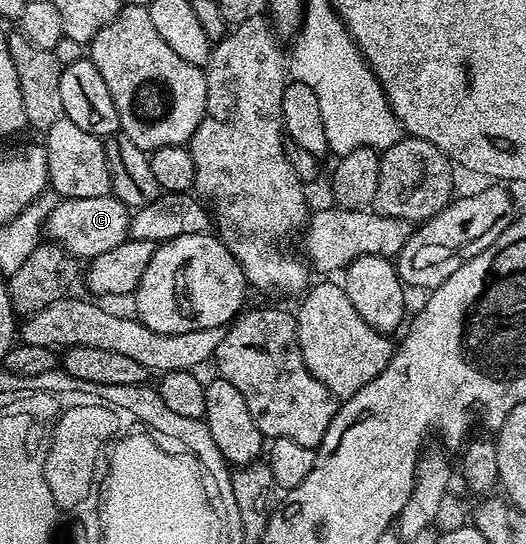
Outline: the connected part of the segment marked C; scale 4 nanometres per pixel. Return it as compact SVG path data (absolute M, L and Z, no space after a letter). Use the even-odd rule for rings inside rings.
M112 194L101 198L60 199L53 214L49 214L45 236L76 258L90 258L113 250L113 246L121 246L121 242L128 240L130 230L131 212Z

